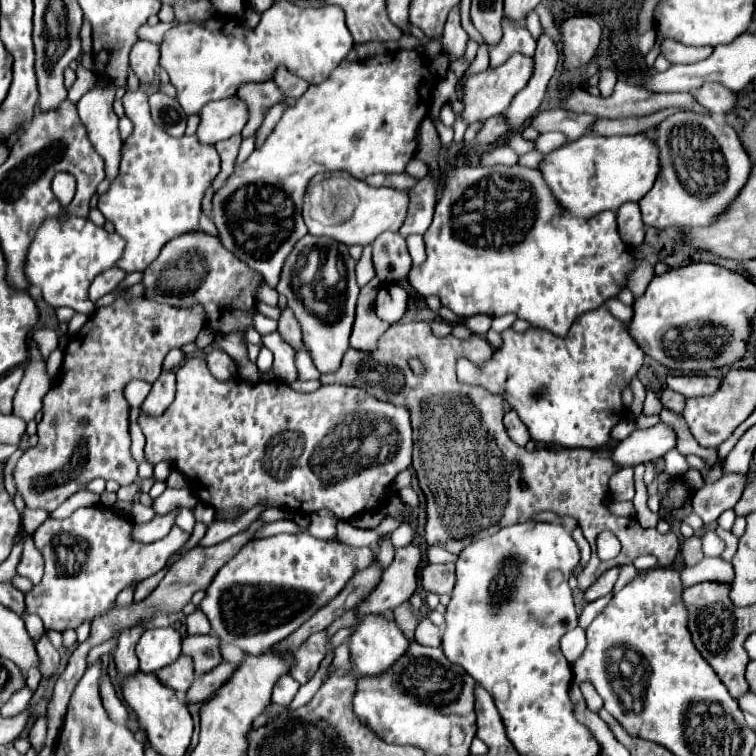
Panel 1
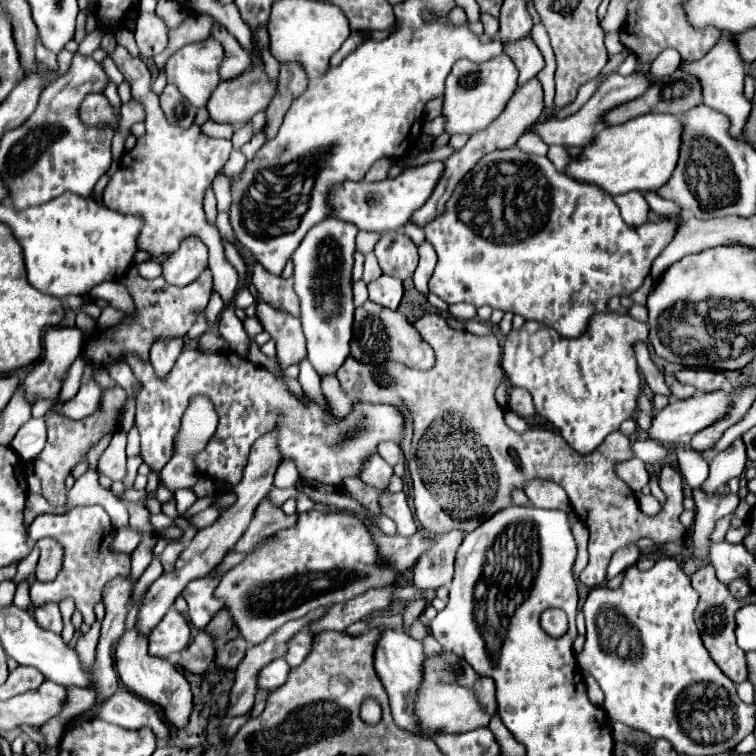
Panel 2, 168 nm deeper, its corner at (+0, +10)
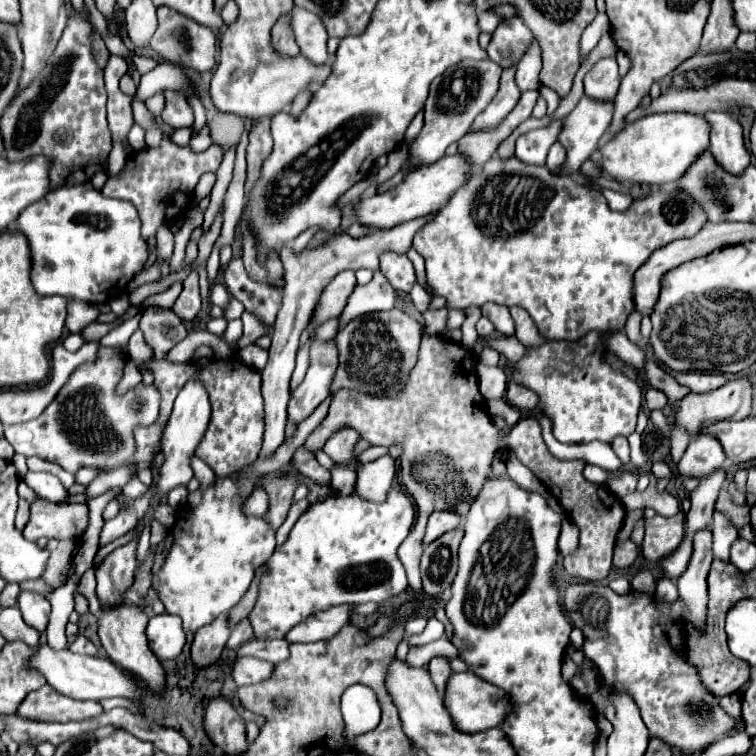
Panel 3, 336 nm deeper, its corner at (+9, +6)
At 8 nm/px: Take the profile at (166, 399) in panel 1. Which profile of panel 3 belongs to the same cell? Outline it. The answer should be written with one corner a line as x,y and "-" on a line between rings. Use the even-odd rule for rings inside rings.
147,306
141,314
139,328
155,350
155,360
165,358
167,352
189,334
185,322
173,310
161,306

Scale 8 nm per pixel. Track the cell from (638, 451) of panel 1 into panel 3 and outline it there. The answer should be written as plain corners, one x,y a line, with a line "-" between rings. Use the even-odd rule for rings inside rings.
749,378
729,380
725,386
713,390
713,392
687,394
681,402
677,402
675,420
681,428
689,430
691,436
695,438
701,432
701,428
705,428
707,424
715,424
719,420
735,420
737,412
739,412
739,418
747,418
751,414
751,382
749,382

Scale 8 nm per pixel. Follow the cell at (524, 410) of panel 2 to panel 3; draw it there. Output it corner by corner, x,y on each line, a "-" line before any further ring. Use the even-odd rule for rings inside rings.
511,380
507,386
507,402
523,412
531,412
539,404
539,396
533,390
529,390
527,386

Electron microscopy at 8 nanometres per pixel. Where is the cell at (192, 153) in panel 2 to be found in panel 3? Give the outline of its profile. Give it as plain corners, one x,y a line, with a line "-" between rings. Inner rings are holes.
165,138
159,148
145,148
141,152
133,152
125,168
117,176
109,178
101,192
111,198
133,202
143,222
141,234
145,240
151,240
155,238
155,232
161,224
171,224
177,216
185,212
187,204
193,198
193,190
199,176
205,172
215,172
221,160
223,160
221,148
211,146
205,152
195,154
191,148
181,148
171,138

